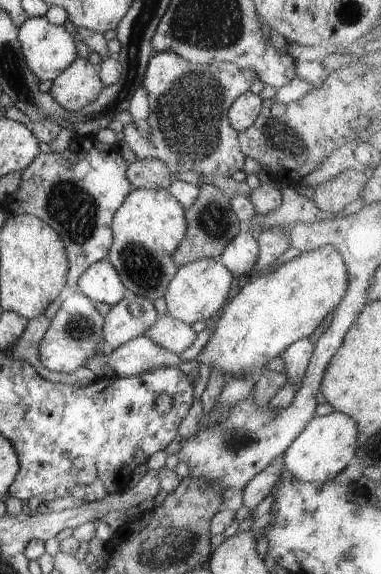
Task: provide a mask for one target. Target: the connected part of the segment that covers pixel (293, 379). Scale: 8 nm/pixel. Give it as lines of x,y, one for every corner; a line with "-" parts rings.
304,338
289,345
281,353
280,357
285,365
283,373
287,377
289,385
300,385
302,383
313,351
315,351
315,343
311,343
309,338

